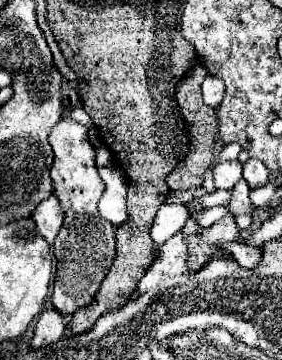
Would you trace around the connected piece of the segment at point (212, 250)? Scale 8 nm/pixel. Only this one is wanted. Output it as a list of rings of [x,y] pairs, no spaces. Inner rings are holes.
[[[228,216],[208,228],[200,226],[196,220],[188,220],[182,234],[184,234],[186,248],[188,248],[186,264],[190,272],[198,272],[216,256],[216,252],[226,254],[222,246],[238,240],[240,230],[234,222],[234,216]]]

